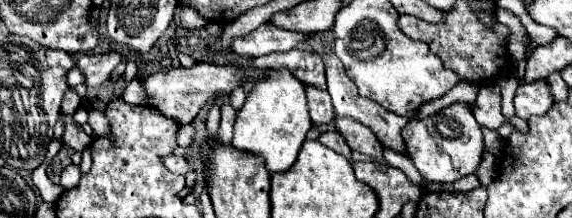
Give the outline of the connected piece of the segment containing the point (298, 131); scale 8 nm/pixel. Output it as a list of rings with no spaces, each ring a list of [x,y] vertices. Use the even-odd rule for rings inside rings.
[[[269,69],[265,79],[259,81],[247,95],[243,109],[237,111],[231,145],[239,151],[263,157],[269,175],[279,171],[285,173],[293,167],[311,125],[313,121],[307,113],[305,85],[297,81],[287,69]]]

